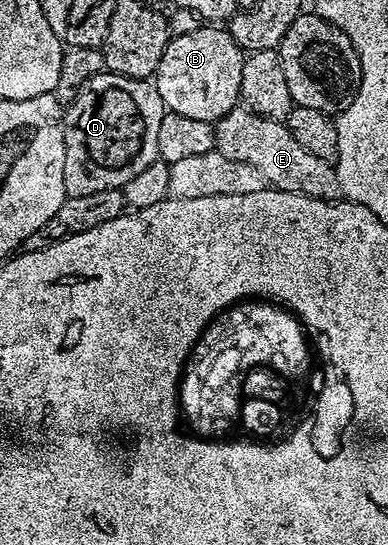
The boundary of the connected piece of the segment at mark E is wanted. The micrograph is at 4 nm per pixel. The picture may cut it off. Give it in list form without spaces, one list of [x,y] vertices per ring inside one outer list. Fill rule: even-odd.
[[[240,104],[214,123],[214,128],[215,149],[221,152],[221,156],[253,164],[253,168],[257,168],[257,172],[265,176],[268,187],[290,194],[304,194],[326,202],[338,202],[343,198],[341,180],[334,165],[321,160],[321,156],[313,156],[313,152],[308,152],[295,139],[293,132],[289,132],[286,122],[254,114],[252,110]]]

